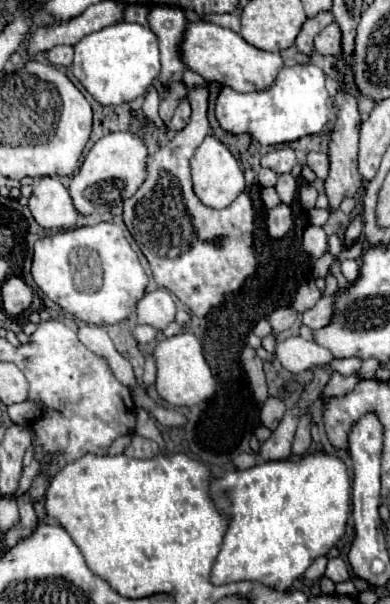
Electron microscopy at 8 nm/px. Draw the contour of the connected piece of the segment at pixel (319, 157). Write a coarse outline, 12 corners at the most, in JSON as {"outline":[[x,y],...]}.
{"outline":[[309,152],[307,166],[327,178],[329,160],[323,152]]}

